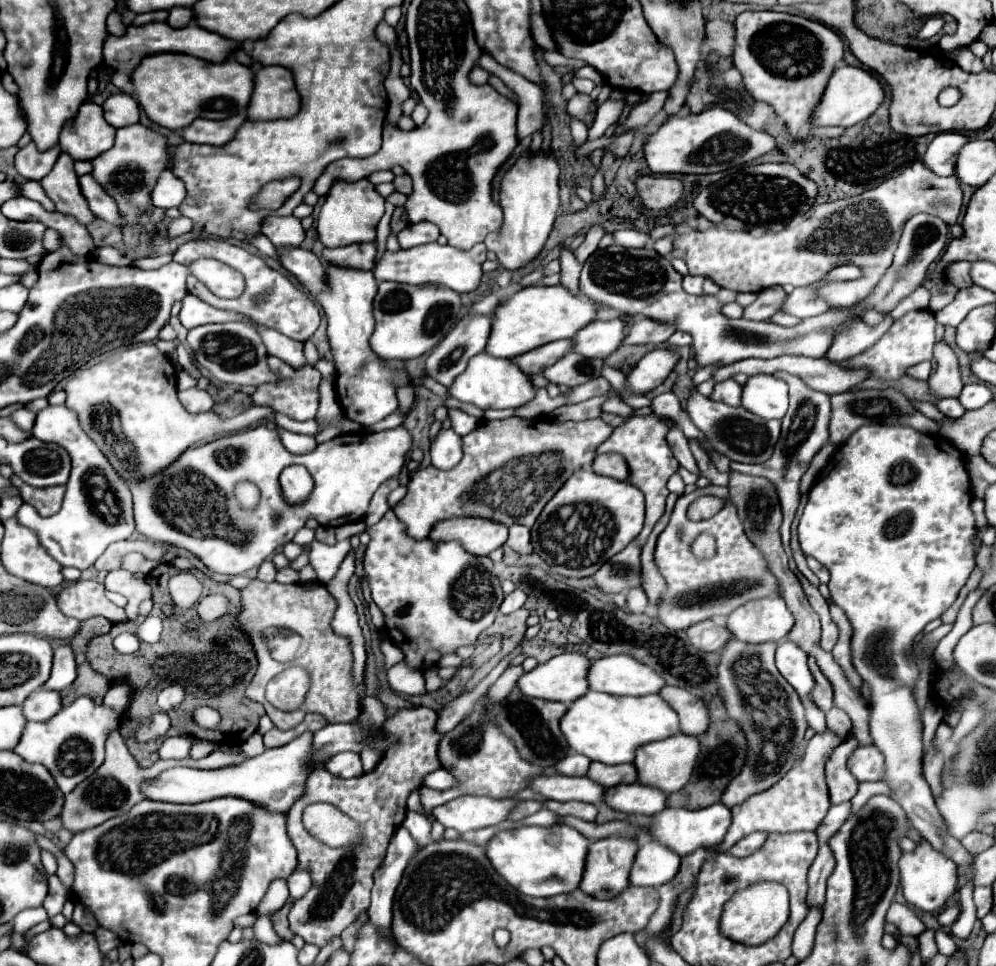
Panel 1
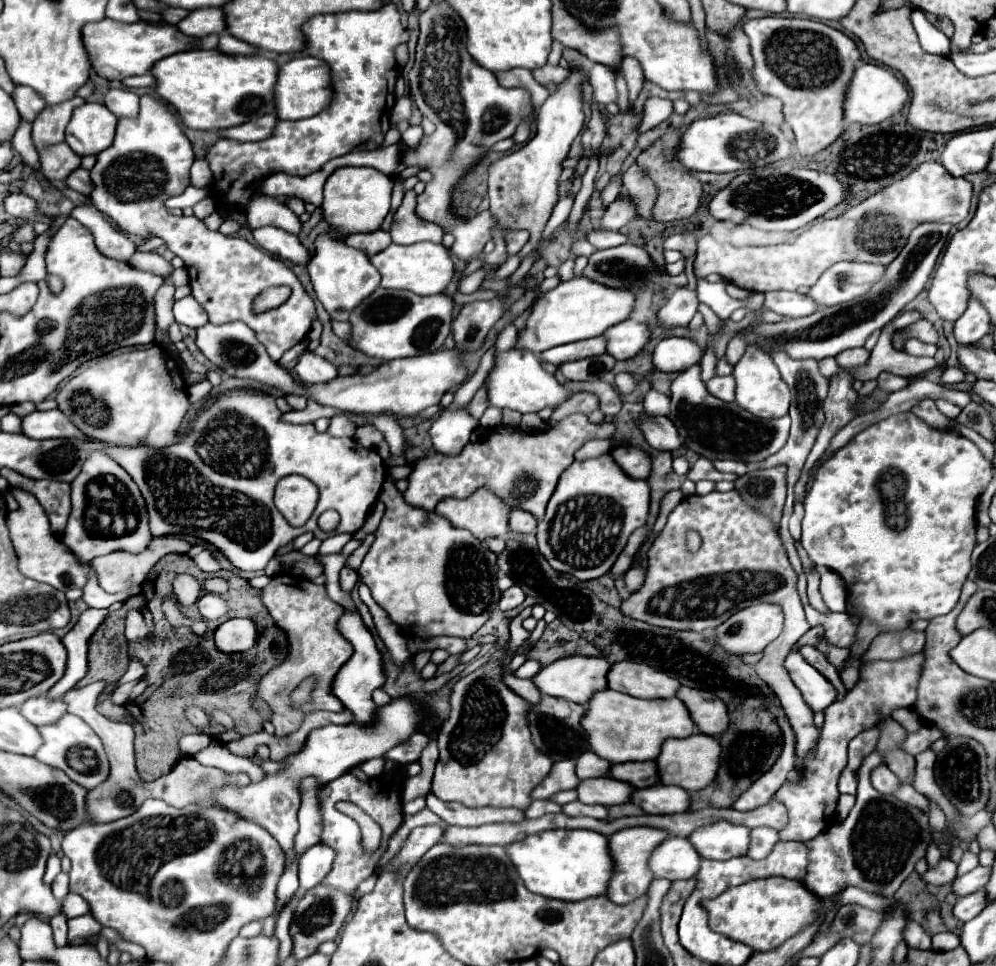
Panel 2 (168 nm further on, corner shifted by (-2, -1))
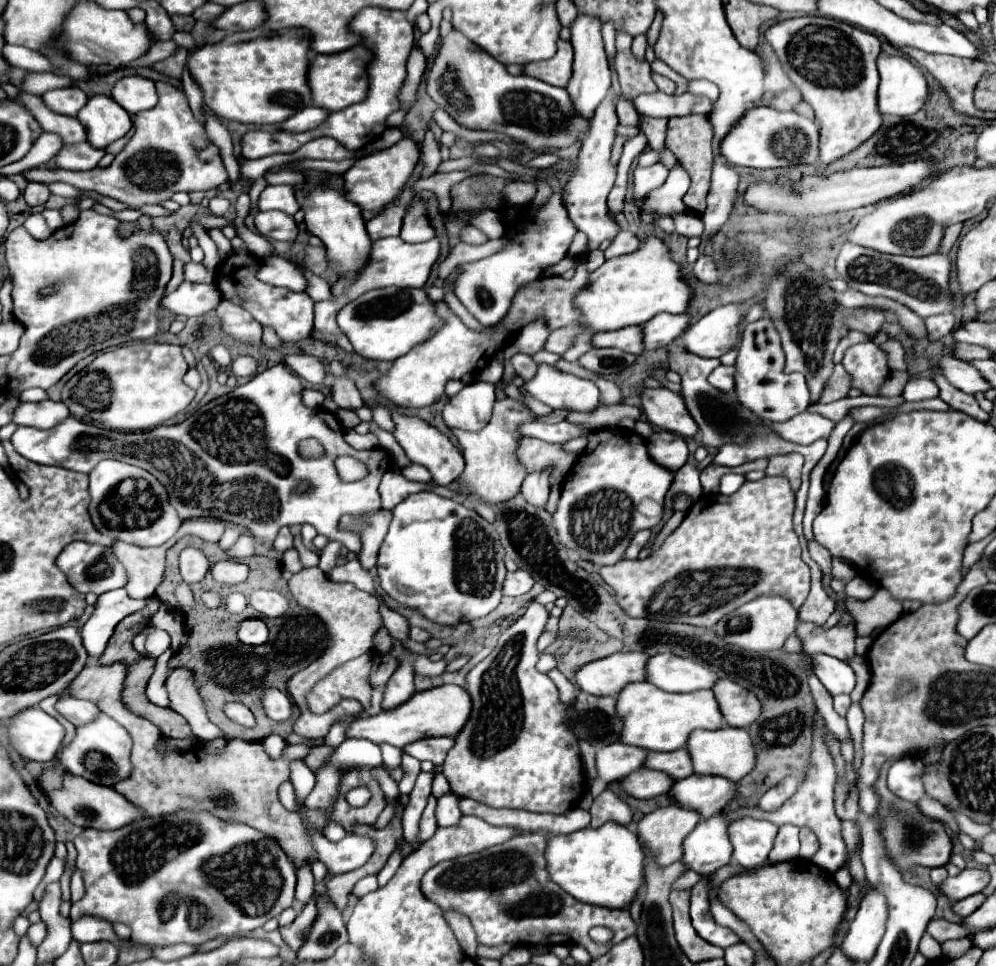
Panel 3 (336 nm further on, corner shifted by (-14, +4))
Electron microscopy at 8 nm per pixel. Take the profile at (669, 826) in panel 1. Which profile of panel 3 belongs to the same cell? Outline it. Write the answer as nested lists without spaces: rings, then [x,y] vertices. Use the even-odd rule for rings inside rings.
[[[750,816],[730,824],[730,840],[734,846],[732,858],[744,868],[756,868],[768,860],[774,846],[778,826],[768,820],[750,820]]]

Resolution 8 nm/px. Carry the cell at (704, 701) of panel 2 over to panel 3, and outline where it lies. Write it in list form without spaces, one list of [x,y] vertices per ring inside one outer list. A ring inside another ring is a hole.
[[[720,680],[714,688],[724,720],[736,728],[748,728],[760,716],[760,698],[732,680]]]

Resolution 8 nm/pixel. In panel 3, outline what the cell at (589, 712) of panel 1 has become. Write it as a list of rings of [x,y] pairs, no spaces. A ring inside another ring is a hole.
[[[636,682],[636,684],[628,684],[618,694],[616,710],[618,710],[618,716],[624,720],[622,742],[630,746],[640,746],[646,750],[660,750],[660,752],[680,750],[686,746],[692,730],[698,730],[698,728],[718,730],[724,726],[720,706],[712,690],[674,694],[674,692],[664,692],[648,682]]]

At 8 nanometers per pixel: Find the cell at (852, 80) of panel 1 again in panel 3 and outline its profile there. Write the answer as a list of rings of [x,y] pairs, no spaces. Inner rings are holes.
[[[882,52],[878,56],[878,72],[878,110],[882,114],[910,116],[924,106],[928,98],[926,78],[906,56],[888,56]]]

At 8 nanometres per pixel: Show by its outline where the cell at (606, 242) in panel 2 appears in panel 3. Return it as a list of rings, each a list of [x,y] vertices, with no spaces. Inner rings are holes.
[[[610,88],[606,98],[598,104],[592,116],[590,132],[582,142],[582,148],[578,154],[578,166],[562,190],[562,202],[564,202],[564,208],[568,210],[568,218],[574,222],[578,230],[582,230],[588,236],[588,252],[596,250],[604,240],[610,240],[618,234],[618,224],[612,220],[606,206],[606,196],[612,190],[616,180],[616,164],[610,162],[610,152],[612,152],[616,124],[618,124],[616,100],[618,100],[616,90]]]

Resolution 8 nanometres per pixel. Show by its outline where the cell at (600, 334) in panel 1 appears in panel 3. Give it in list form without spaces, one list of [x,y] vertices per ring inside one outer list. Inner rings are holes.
[[[658,314],[644,324],[644,346],[646,350],[658,350],[678,340],[690,326],[688,314]]]

